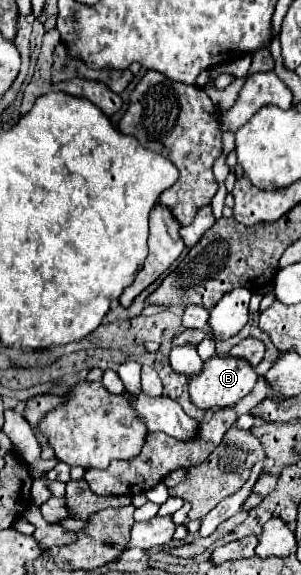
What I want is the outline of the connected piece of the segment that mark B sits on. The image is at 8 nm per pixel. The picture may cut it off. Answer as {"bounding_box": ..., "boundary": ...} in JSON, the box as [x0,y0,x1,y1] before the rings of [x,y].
{"bounding_box":[190,356,258,410],"boundary":[[[214,356],[208,362],[204,362],[204,368],[198,376],[190,378],[190,402],[200,408],[200,410],[212,410],[212,408],[230,408],[234,406],[240,398],[244,398],[256,384],[258,376],[254,368],[240,360],[240,358],[230,358],[230,356]]]}

